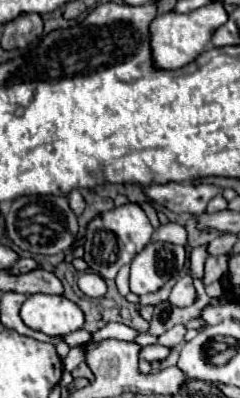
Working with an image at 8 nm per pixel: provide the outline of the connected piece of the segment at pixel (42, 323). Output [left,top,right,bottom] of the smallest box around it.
[21,295,83,335]

